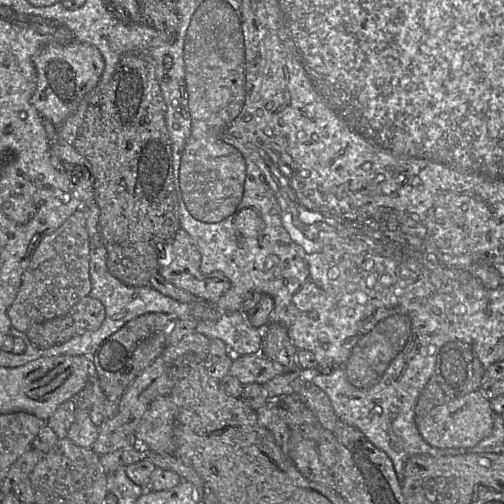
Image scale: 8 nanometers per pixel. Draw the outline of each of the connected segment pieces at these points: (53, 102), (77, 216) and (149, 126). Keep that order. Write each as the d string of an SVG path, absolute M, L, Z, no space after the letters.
M74 40L66 45L57 43L46 45L35 56L34 65L37 81L31 104L43 119L59 126L75 112L85 95L97 86L105 63L96 47Z
M83 209L72 213L63 224L45 236L35 249L22 275L21 287L8 309L11 326L26 332L29 326L68 314L91 291L90 244Z
M126 54L111 80L91 99L73 144L92 166L107 269L130 287L149 286L150 278L158 273L159 254L180 228L165 113L154 65L142 55Z

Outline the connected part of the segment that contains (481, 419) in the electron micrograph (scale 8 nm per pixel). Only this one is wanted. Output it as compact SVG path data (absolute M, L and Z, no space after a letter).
M476 390L436 406L424 416L415 417L415 424L420 435L433 447L469 448L490 436L493 430L493 414L490 400Z

